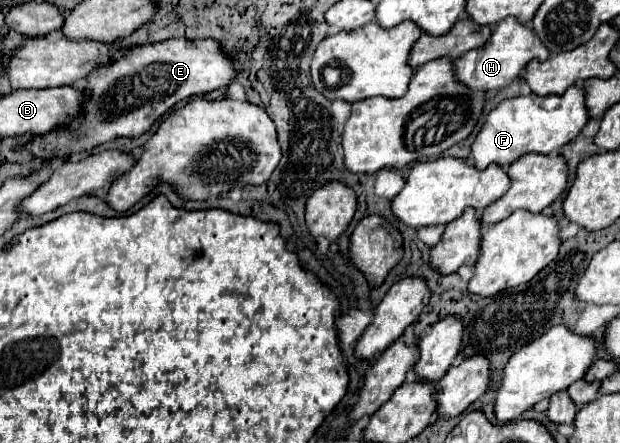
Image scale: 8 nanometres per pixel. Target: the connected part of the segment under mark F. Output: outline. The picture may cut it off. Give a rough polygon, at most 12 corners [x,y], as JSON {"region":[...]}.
{"region":[[583,90],[517,96],[493,108],[473,166],[551,154],[589,116]]}

